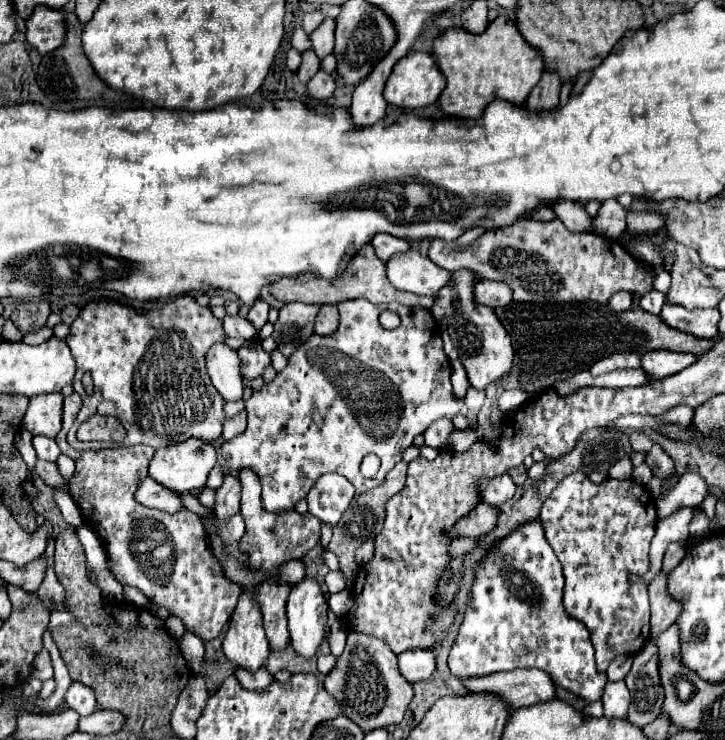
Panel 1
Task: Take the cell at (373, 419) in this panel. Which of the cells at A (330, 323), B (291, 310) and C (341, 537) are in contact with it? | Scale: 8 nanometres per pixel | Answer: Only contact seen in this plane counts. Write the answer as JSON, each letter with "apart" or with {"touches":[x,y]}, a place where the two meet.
{"A":{"touches":[335,329]},"B":{"touches":[300,345]},"C":{"touches":[382,482]}}

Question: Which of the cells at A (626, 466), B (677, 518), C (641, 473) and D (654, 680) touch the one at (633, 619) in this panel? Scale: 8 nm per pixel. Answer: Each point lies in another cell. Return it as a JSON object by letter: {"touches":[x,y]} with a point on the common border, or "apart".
{"A":{"touches":[619,479]},"B":{"touches":[655,528]},"C":{"touches":[637,482]},"D":{"touches":[641,647]}}

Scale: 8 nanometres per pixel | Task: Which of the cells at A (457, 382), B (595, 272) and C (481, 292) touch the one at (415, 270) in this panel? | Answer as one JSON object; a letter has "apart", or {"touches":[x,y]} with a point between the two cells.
{"A":"apart","B":{"touches":[439,265]},"C":"apart"}

